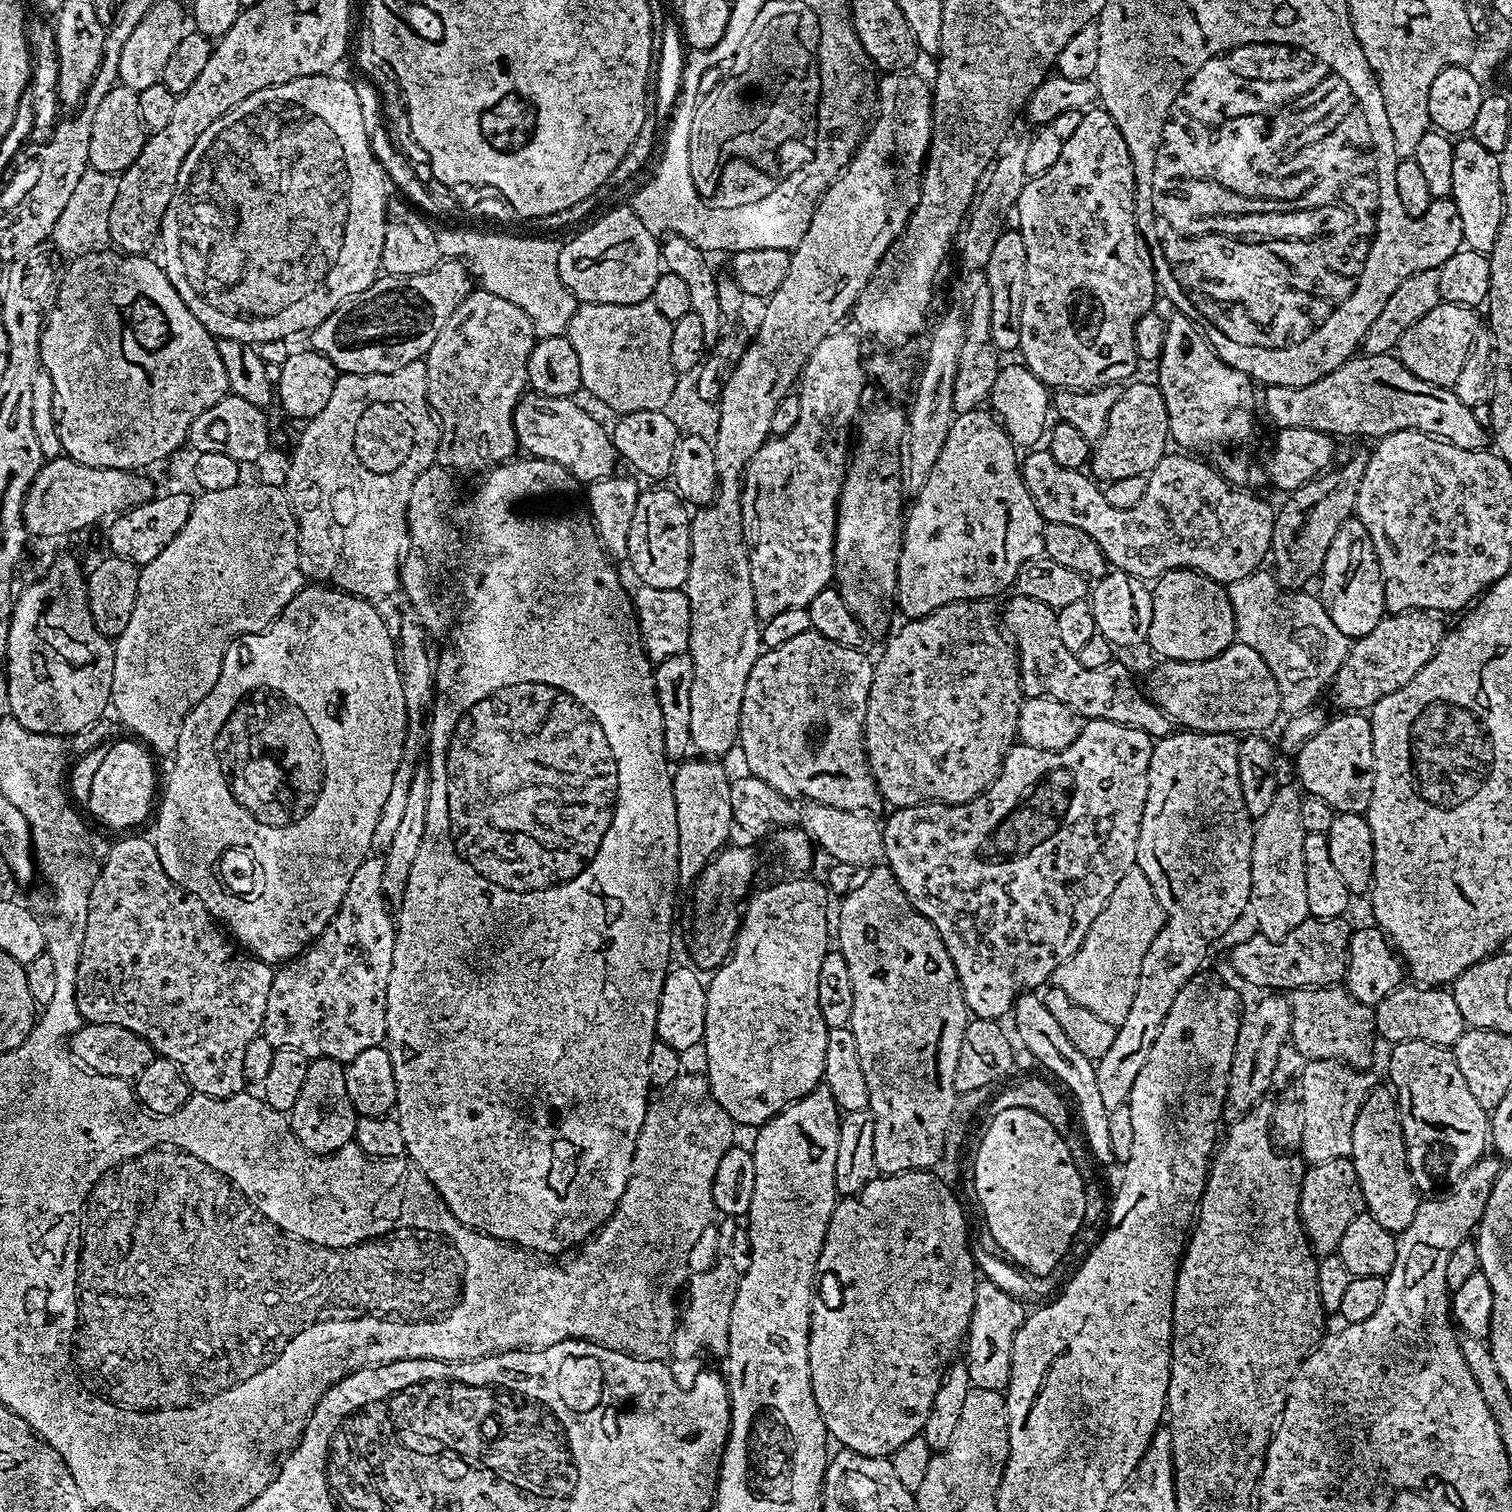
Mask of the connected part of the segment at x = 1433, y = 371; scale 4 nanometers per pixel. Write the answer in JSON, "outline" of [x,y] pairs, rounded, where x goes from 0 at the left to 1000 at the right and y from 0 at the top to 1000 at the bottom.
{"outline":[[[953,200],[943,208],[943,210],[938,210],[930,221],[927,221],[925,228],[925,237],[938,250],[954,257],[960,257],[964,250],[970,237],[972,234],[972,229],[977,220],[979,219],[980,212],[976,210],[976,204],[970,204],[969,201]]]}

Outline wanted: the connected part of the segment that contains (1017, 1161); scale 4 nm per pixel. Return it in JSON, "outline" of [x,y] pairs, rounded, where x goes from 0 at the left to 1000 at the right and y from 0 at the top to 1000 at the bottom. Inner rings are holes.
{"outline":[[[663,734],[663,737],[655,739],[653,741],[653,747],[651,749],[651,752],[648,754],[648,757],[646,759],[646,771],[643,772],[643,783],[646,785],[646,794],[648,796],[648,799],[651,801],[651,807],[653,809],[653,815],[656,817],[656,820],[662,825],[661,827],[670,837],[674,837],[678,842],[684,843],[694,843],[699,841],[701,833],[706,828],[706,825],[709,823],[709,819],[714,815],[714,812],[718,810],[717,806],[717,801],[718,800],[718,790],[717,789],[717,780],[713,773],[709,771],[709,762],[705,758],[705,754],[700,751],[697,747],[697,745],[694,745],[692,742],[692,739],[689,739],[687,737],[684,737],[684,734]]]}

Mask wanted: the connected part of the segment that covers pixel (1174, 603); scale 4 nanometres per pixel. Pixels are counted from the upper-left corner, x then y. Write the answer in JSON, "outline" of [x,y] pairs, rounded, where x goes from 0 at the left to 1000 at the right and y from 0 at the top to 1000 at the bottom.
{"outline":[[[781,377],[772,378],[764,384],[762,392],[762,408],[761,409],[761,419],[759,428],[765,431],[765,435],[771,437],[788,437],[797,434],[804,434],[811,430],[817,423],[817,407],[812,397],[812,391],[804,384],[793,381],[792,378]]]}

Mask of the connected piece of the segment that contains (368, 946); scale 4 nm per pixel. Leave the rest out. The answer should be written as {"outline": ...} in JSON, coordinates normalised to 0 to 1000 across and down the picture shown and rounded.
{"outline":[[[244,565],[239,573],[234,575],[229,594],[221,604],[221,607],[195,635],[191,635],[182,641],[179,652],[179,660],[176,660],[176,673],[173,684],[180,693],[200,694],[205,700],[218,700],[229,702],[237,700],[239,694],[251,693],[255,690],[255,652],[258,647],[258,639],[261,636],[262,609],[257,595],[253,591],[253,574],[254,567]]]}

